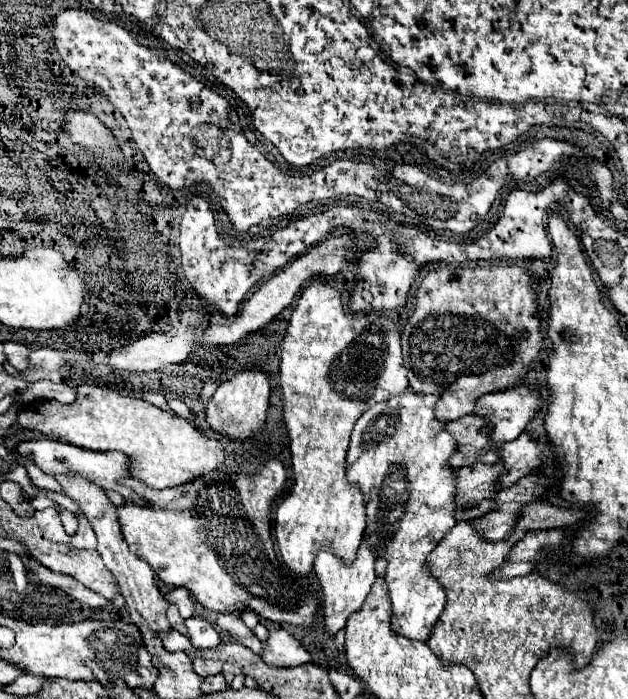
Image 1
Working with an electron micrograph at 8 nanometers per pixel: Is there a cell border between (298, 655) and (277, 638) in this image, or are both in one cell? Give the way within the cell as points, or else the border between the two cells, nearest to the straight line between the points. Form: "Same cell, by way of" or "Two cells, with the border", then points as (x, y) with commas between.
Same cell, by way of (285, 650)

